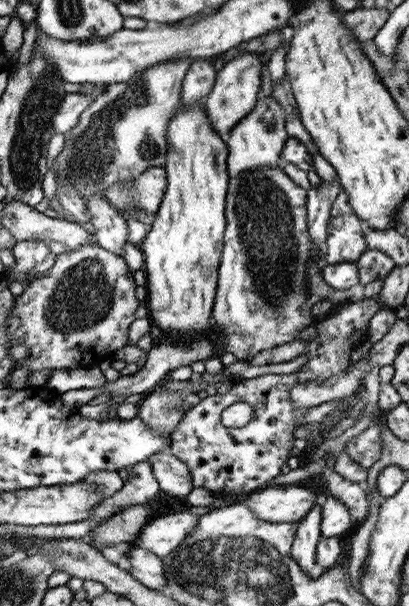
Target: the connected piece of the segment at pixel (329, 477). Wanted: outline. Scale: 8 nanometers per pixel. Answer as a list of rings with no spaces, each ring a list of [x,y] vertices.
[[[330,466],[324,469],[323,474],[330,496],[340,499],[348,507],[354,521],[364,521],[369,513],[369,498],[364,484],[344,479],[340,474],[334,473]]]

